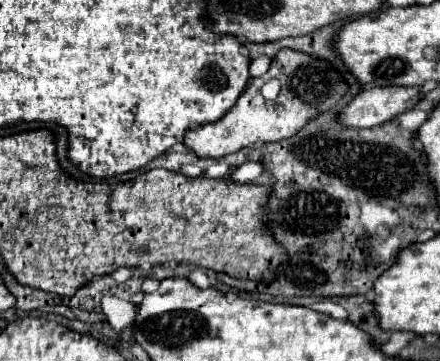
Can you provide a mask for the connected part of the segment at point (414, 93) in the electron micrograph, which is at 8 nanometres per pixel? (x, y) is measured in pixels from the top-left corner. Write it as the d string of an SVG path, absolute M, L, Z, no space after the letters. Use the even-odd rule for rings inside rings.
M373 87L359 93L341 113L341 123L349 127L375 127L413 109L421 101L421 87Z

